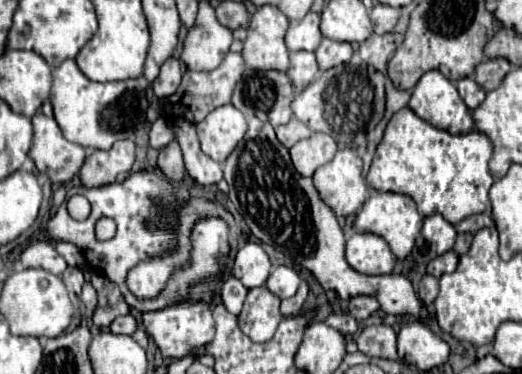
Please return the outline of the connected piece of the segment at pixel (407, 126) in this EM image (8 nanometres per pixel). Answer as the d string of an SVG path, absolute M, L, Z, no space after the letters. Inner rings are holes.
M405 107L389 121L369 167L367 183L375 191L409 195L423 217L439 213L455 225L465 217L491 209L487 197L493 185L487 165L491 153L493 145L483 133L471 131L467 135L451 135L423 121L411 107Z

